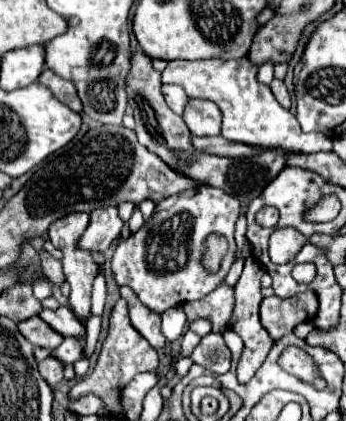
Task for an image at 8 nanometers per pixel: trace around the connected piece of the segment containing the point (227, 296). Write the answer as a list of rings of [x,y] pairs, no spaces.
[[[221,284],[217,290],[213,290],[203,300],[185,302],[183,310],[185,310],[189,322],[193,322],[197,318],[205,318],[211,322],[215,334],[223,334],[223,330],[227,328],[227,322],[231,318],[233,304],[235,304],[233,288],[227,284]]]

